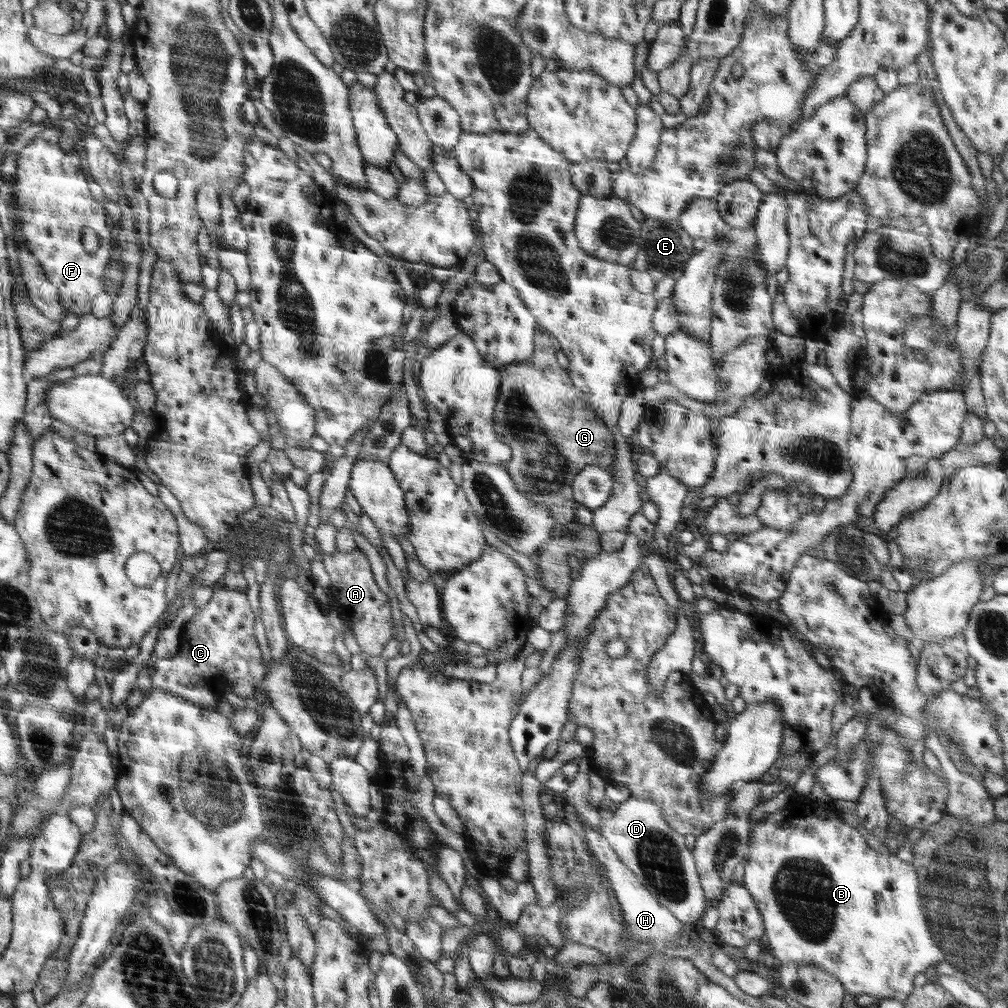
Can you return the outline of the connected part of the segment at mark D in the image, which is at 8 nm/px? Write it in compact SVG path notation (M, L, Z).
M631 796L618 803L612 818L599 816L599 832L637 876L637 881L676 919L684 924L703 919L708 903L699 881L695 858L684 843L684 835L668 826L655 802Z

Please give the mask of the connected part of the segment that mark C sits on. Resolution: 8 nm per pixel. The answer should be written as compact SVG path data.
M223 587L213 592L205 608L198 609L183 626L177 654L166 660L151 657L145 666L150 670L153 689L164 689L216 712L219 701L225 698L226 690L233 690L236 680L249 681L254 687L262 684L266 664L262 664L260 652L254 638L254 612L246 594Z

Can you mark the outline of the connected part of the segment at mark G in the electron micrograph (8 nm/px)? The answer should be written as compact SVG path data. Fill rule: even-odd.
M544 330L534 333L533 353L528 360L513 362L500 369L500 392L496 397L493 412L493 428L497 440L511 448L511 459L503 462L516 488L525 494L532 502L549 508L551 517L560 527L575 521L575 506L577 504L572 490L572 480L587 466L597 466L608 470L614 462L615 444L612 433L604 425L601 418L597 418L587 401L587 395L573 385L568 371L556 360L557 344L551 334L544 334Z

